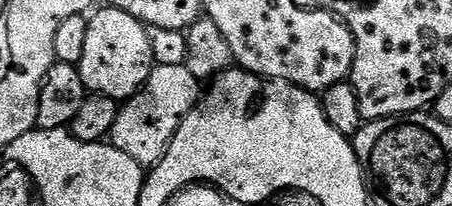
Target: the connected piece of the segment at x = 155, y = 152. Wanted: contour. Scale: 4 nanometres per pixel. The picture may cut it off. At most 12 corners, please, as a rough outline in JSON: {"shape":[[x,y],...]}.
{"shape":[[186,65],[153,66],[114,120],[111,145],[164,159],[202,97]]}

